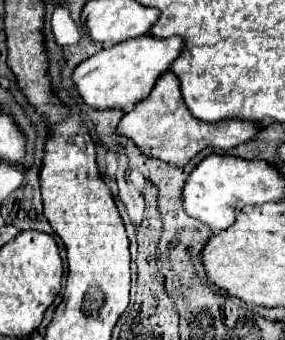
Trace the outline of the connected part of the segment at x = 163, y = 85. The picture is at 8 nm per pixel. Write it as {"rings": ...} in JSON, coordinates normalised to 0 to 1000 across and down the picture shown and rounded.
{"rings":[[[582,209],[526,268],[512,291],[498,291],[456,332],[428,344],[407,374],[407,397],[456,409],[484,444],[512,462],[561,468],[604,491],[646,491],[695,444],[723,432],[814,438],[856,415],[877,415],[898,397],[905,374],[877,356],[772,356],[772,362],[709,362],[674,344],[660,315],[646,309],[632,274],[632,238],[611,215]]]}

